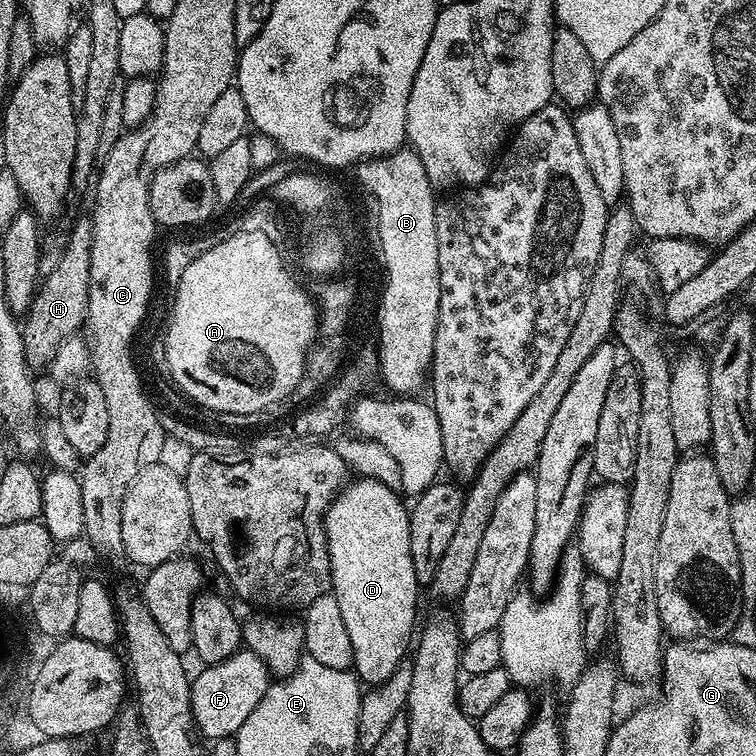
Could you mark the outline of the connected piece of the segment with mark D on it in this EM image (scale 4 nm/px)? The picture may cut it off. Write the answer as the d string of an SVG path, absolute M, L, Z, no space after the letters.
M356 478L345 483L337 492L324 516L324 534L332 571L330 592L336 597L338 610L342 610L346 634L350 634L352 668L355 675L368 686L386 682L386 678L390 678L390 674L394 674L394 670L405 661L410 652L414 629L417 627L416 599L422 588L414 574L414 562L410 558L409 509L400 501L400 497L399 491L384 486L378 480Z

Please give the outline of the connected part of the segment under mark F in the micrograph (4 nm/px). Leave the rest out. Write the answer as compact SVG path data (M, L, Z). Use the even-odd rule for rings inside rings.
M241 650L221 664L209 664L199 669L201 672L191 677L192 716L196 719L199 735L205 741L215 742L235 737L236 731L250 718L254 706L262 702L270 683L268 667L258 658L258 654Z

